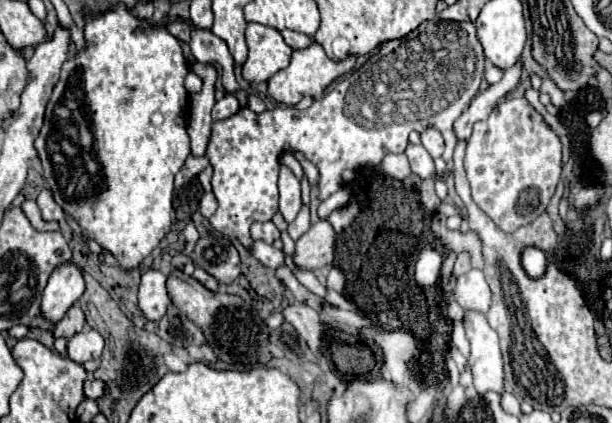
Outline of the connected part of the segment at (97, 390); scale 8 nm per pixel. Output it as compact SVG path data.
M89 378L85 380L85 396L91 400L101 400L107 392L107 384L103 384L103 380L97 378Z

